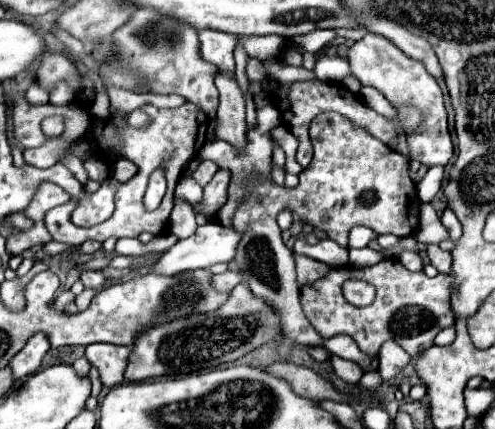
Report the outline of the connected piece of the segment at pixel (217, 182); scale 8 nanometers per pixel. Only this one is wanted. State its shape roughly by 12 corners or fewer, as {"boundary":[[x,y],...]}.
{"boundary":[[219,169],[201,201],[201,215],[219,221],[217,211],[227,201],[231,173]]}

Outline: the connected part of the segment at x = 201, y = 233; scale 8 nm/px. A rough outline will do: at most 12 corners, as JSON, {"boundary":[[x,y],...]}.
{"boundary":[[207,223],[177,241],[153,273],[209,269],[235,257],[243,231]]}

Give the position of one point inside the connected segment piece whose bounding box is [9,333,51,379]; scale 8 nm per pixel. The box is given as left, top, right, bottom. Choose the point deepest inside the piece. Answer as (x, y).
(28, 360)

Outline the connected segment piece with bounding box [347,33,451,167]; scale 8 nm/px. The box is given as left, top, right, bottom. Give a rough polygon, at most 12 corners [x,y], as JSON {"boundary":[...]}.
{"boundary":[[367,33],[347,51],[361,85],[393,107],[415,105],[421,129],[411,159],[447,165],[451,135],[443,93],[423,63]]}

